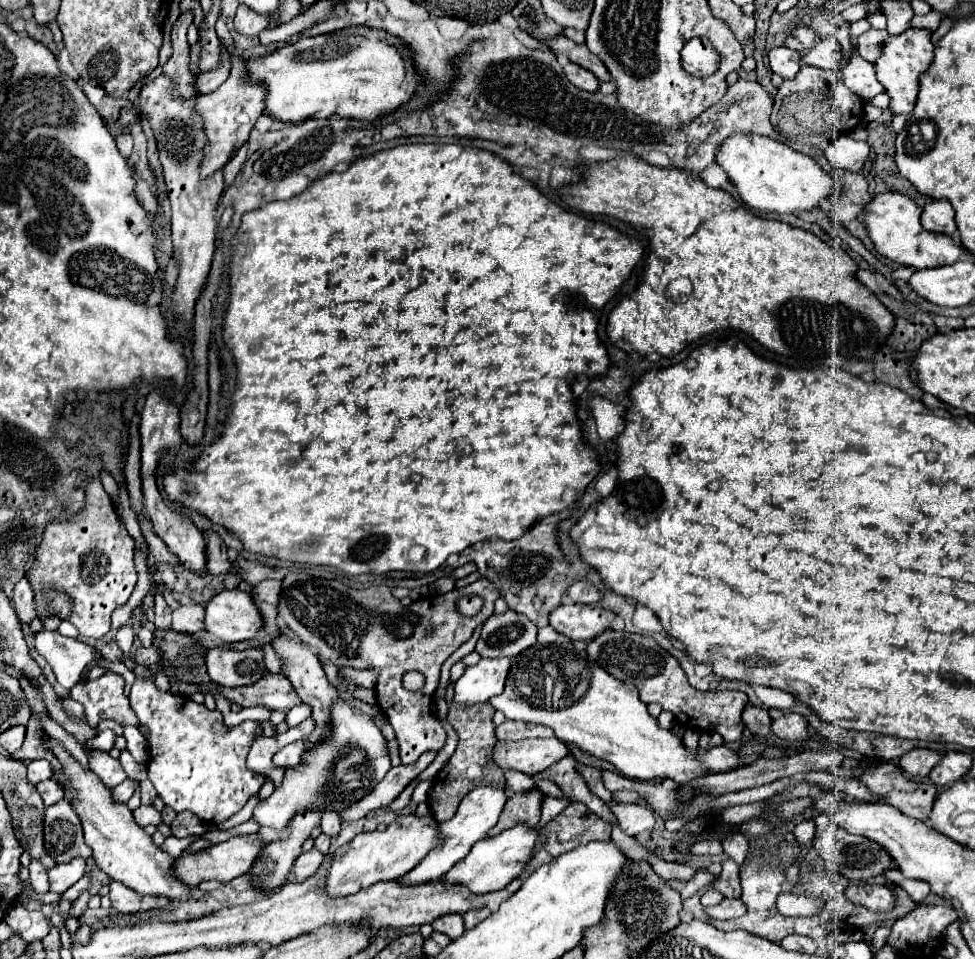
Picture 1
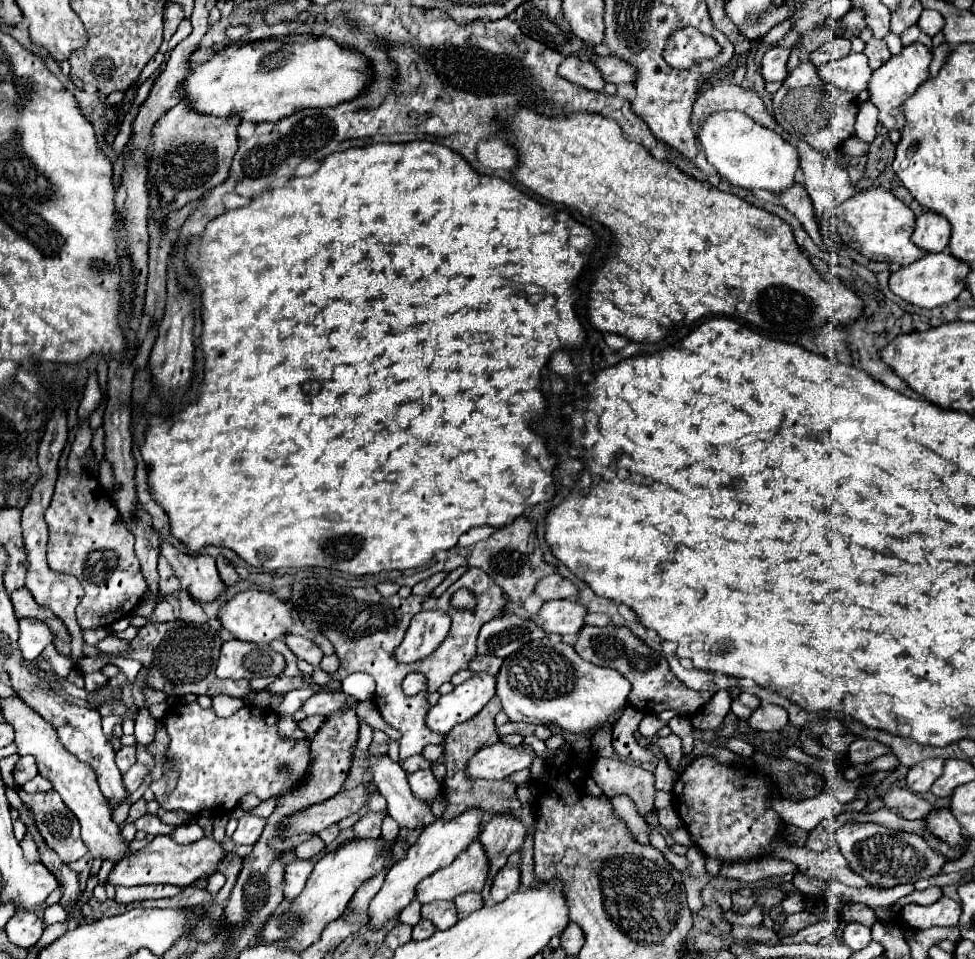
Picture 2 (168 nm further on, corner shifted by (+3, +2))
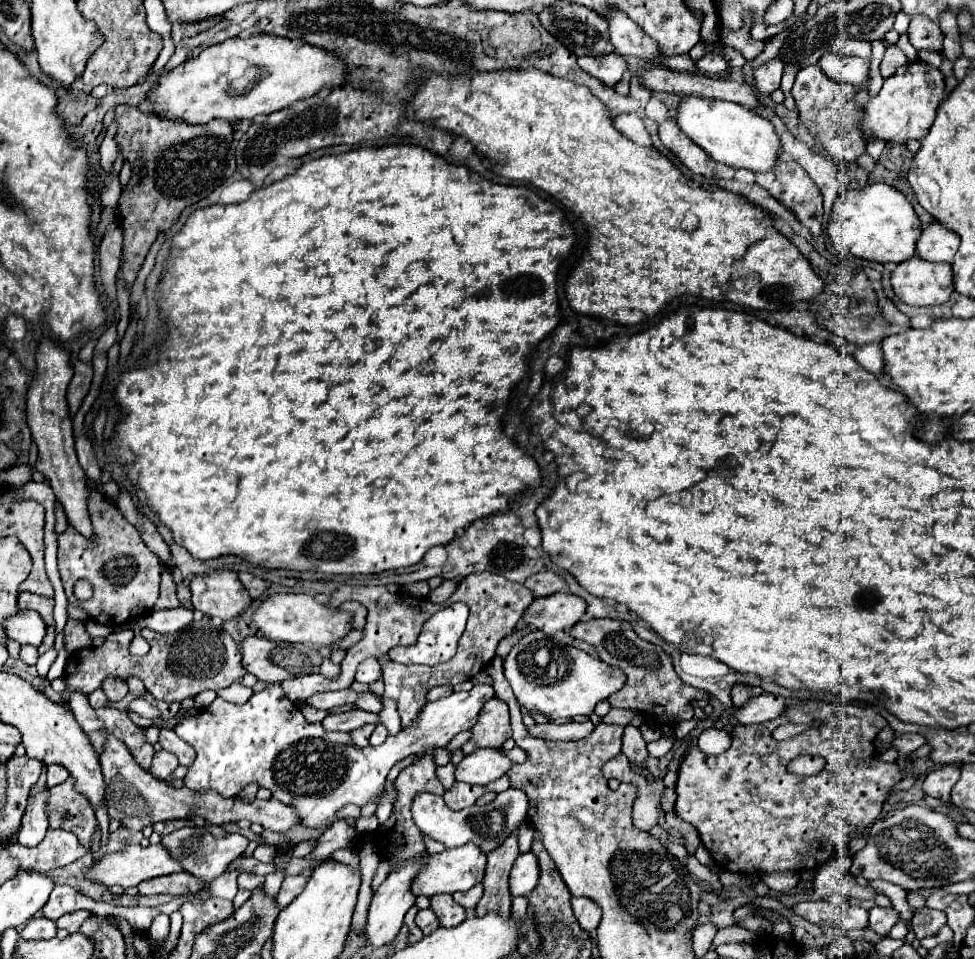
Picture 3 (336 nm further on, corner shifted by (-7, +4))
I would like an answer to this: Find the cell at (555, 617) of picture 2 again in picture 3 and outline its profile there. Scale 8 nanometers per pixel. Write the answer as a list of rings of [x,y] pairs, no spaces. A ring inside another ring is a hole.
[[[553,593],[549,597],[539,597],[527,607],[523,621],[547,635],[557,631],[567,631],[573,623],[579,623],[587,611],[587,603],[573,593]]]

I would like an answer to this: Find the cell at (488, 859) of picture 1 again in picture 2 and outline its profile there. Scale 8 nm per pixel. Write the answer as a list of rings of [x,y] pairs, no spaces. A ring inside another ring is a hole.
[[[473,841],[459,859],[423,879],[415,889],[415,899],[419,903],[431,903],[437,899],[455,899],[457,895],[471,891],[481,893],[487,875],[489,859],[485,857],[483,845]]]

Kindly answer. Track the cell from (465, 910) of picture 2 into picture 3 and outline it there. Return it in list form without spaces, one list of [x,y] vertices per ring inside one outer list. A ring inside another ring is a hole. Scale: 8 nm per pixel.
[[[477,885],[477,887],[469,889],[467,893],[455,893],[453,899],[455,899],[459,905],[463,905],[467,911],[475,911],[477,901],[481,899],[481,895],[483,895],[483,885]]]

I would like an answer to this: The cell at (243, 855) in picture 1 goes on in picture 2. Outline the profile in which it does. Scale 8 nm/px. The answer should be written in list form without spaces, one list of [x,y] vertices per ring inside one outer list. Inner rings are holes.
[[[157,835],[147,847],[135,851],[135,857],[127,857],[127,861],[119,861],[107,875],[107,883],[119,887],[133,887],[133,885],[149,885],[149,883],[169,883],[169,885],[191,885],[201,877],[209,877],[217,871],[217,865],[225,851],[213,839],[201,839],[191,845],[179,845],[167,835]]]

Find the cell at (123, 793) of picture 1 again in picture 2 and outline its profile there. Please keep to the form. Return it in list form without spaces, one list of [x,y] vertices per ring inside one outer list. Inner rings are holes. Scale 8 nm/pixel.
[[[135,763],[125,775],[123,775],[123,783],[125,783],[125,789],[127,793],[133,793],[135,789],[139,789],[139,785],[143,783],[143,777],[149,773],[149,769],[145,765],[139,765]]]

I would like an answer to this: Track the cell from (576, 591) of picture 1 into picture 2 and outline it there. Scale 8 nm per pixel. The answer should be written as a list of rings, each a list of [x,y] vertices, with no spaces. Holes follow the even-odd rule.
[[[553,573],[543,577],[543,581],[539,581],[539,585],[535,585],[535,595],[541,597],[543,601],[549,599],[577,599],[577,587],[563,579],[561,575]]]

